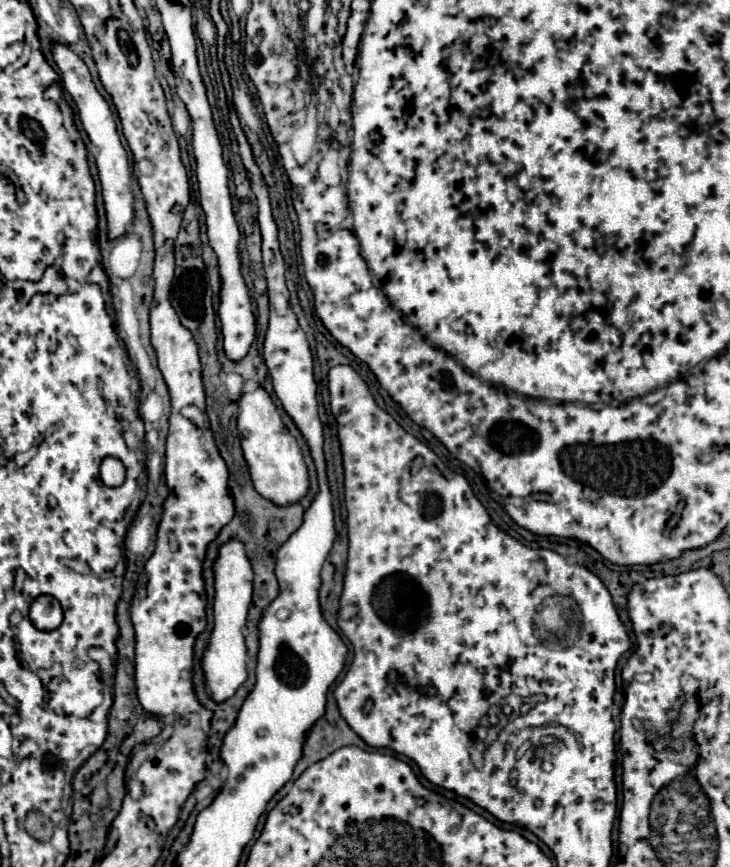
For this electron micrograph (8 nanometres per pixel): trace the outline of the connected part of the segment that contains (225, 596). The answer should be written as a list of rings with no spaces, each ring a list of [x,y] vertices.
[[[236,539],[220,547],[220,555],[214,565],[216,577],[216,599],[214,599],[214,633],[210,637],[208,649],[202,659],[202,669],[206,675],[208,689],[214,701],[224,701],[234,695],[234,691],[246,681],[246,643],[242,627],[246,625],[248,607],[252,601],[252,567],[246,557],[244,545]]]

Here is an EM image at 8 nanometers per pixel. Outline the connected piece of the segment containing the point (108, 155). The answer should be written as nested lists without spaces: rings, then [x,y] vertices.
[[[54,45],[54,61],[56,61],[56,65],[62,73],[62,81],[64,81],[66,91],[72,95],[72,99],[78,107],[78,115],[80,115],[84,131],[88,133],[88,137],[94,137],[94,145],[98,147],[96,166],[102,186],[104,205],[106,205],[108,237],[116,239],[116,237],[126,233],[126,227],[130,227],[132,219],[134,219],[134,209],[132,209],[134,199],[132,199],[132,193],[128,189],[128,183],[132,179],[132,171],[130,171],[130,165],[128,165],[128,155],[126,155],[126,151],[120,143],[116,121],[114,121],[114,115],[110,111],[110,105],[98,93],[98,89],[92,81],[92,75],[88,71],[88,67],[84,65],[84,61],[74,51],[70,51],[66,45]]]

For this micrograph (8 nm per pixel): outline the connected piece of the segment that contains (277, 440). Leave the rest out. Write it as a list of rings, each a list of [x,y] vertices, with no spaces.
[[[262,387],[242,395],[238,431],[242,435],[242,451],[244,451],[256,491],[264,495],[264,499],[280,507],[298,503],[308,493],[308,487],[310,487],[308,469],[296,439],[284,427],[276,405],[272,403],[270,395]]]

